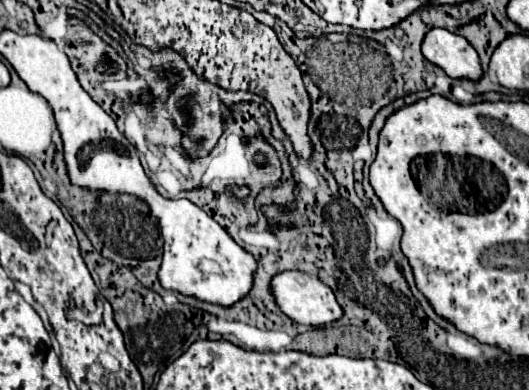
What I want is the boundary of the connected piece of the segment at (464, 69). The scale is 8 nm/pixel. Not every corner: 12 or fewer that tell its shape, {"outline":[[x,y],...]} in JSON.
{"outline":[[432,28],[426,60],[450,78],[478,82],[482,66],[464,36]]}

